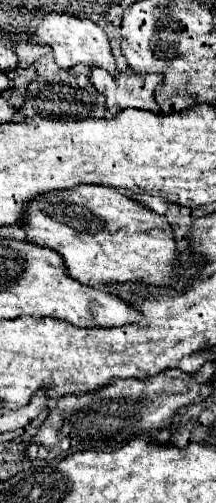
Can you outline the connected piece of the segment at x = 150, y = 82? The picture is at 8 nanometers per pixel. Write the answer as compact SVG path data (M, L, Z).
M91 68L91 82L107 98L107 108L111 114L119 114L125 108L163 114L155 102L155 88L163 82L161 74L129 76L119 72L117 76L111 76L103 68Z

